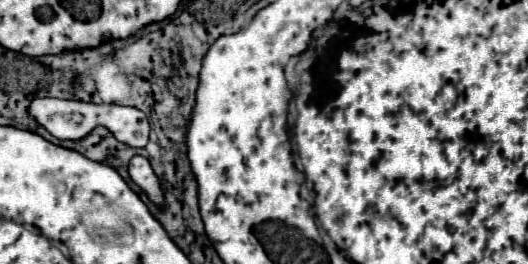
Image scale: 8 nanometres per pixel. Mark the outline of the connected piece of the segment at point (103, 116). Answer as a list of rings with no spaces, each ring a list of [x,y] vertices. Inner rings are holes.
[[[32,98],[28,106],[28,114],[36,118],[36,122],[46,128],[58,140],[80,140],[90,134],[96,126],[106,126],[116,140],[132,146],[144,148],[148,144],[150,124],[144,112],[130,106],[116,106],[116,104],[86,104],[76,100],[60,100],[60,98]]]

